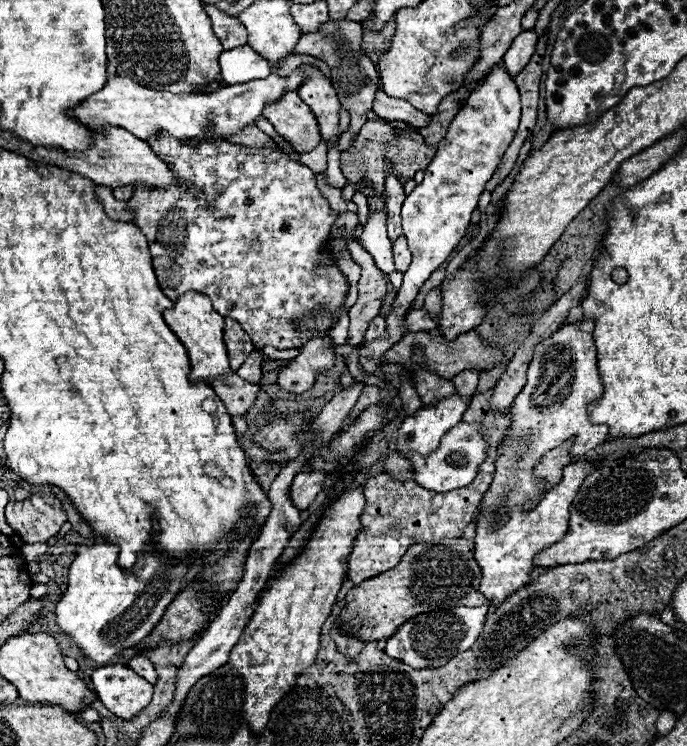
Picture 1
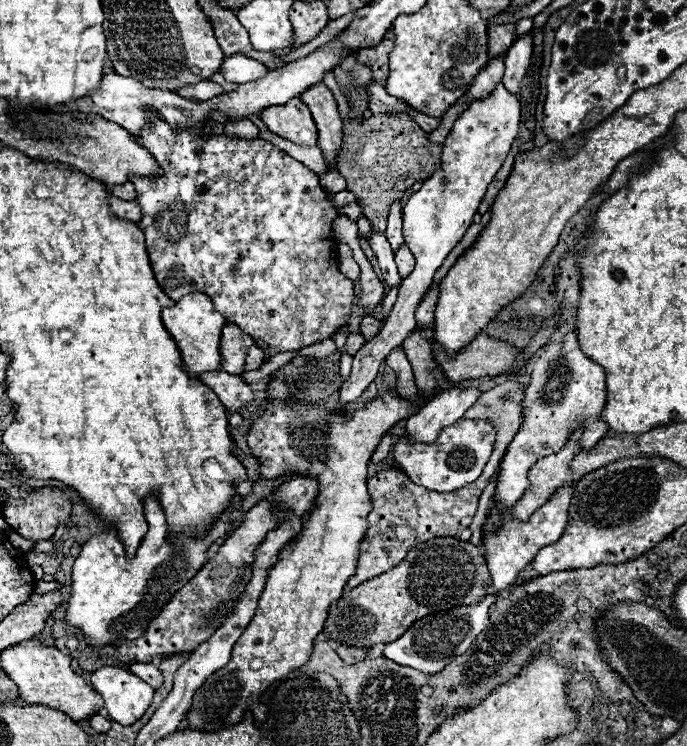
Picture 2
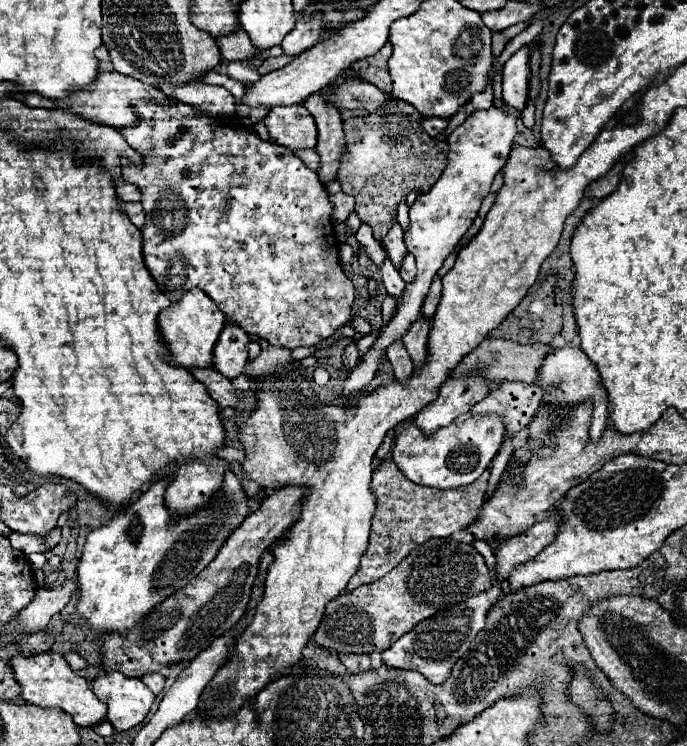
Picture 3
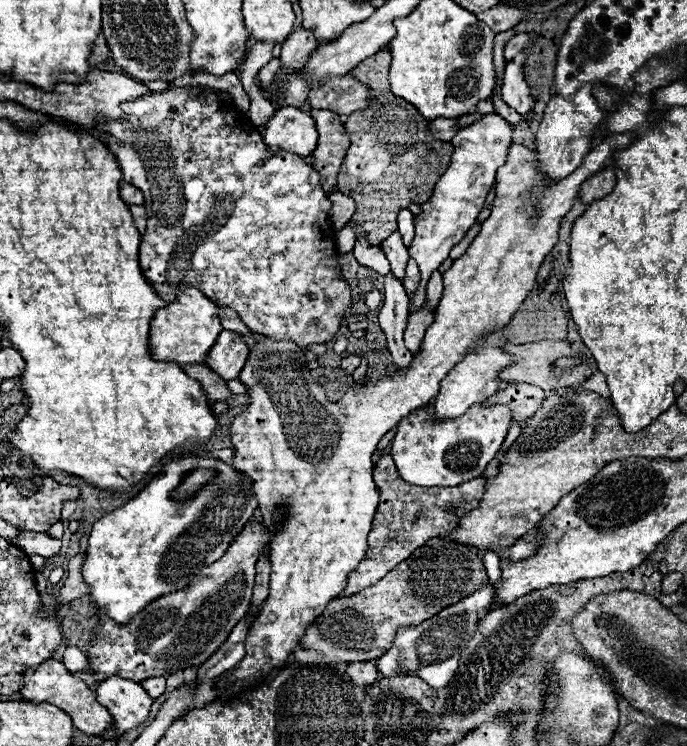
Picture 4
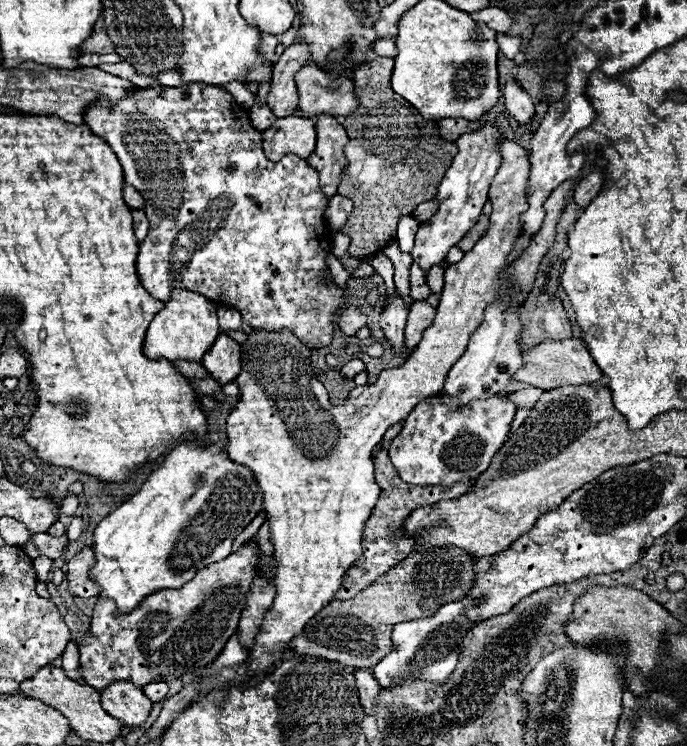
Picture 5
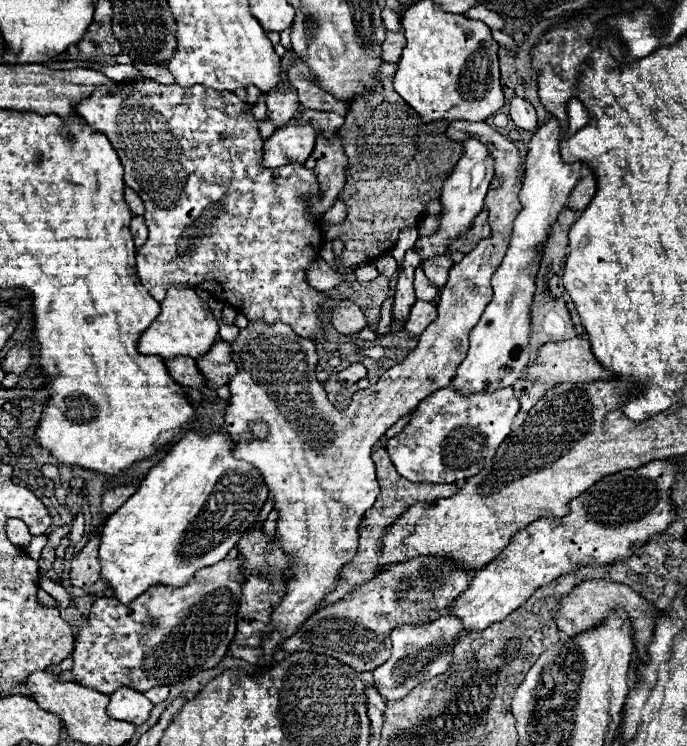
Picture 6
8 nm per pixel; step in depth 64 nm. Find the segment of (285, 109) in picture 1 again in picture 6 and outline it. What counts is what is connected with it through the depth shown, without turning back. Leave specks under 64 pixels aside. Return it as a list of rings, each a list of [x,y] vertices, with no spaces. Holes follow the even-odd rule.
[[[290,120],[264,142],[264,166],[276,168],[286,162],[306,162],[314,150],[316,130],[310,124]]]

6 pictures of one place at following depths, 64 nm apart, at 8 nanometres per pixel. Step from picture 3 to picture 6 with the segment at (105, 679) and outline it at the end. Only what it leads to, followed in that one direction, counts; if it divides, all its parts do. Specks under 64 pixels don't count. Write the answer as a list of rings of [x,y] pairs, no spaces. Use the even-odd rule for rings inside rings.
[[[128,686],[114,690],[108,698],[110,698],[108,708],[106,708],[108,716],[116,720],[126,720],[136,726],[148,720],[150,710],[154,706],[142,692],[136,692],[134,688],[128,688]]]

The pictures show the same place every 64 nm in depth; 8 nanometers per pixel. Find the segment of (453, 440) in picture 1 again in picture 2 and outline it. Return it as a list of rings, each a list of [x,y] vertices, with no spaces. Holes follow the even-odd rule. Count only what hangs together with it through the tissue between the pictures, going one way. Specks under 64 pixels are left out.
[[[460,418],[456,424],[440,432],[436,444],[416,444],[400,438],[394,448],[394,460],[402,466],[412,482],[422,484],[434,492],[452,492],[472,484],[482,474],[482,468],[488,462],[496,440],[492,432],[494,428],[490,422]]]

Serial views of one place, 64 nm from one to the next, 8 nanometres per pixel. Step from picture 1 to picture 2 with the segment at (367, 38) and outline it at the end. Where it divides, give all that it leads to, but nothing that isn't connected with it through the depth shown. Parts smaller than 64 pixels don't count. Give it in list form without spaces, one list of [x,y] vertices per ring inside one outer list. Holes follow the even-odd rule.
[[[388,28],[388,32],[384,34],[384,38],[372,46],[372,48],[362,48],[358,52],[360,60],[364,60],[364,64],[368,64],[374,72],[374,80],[380,82],[382,86],[386,84],[386,76],[388,76],[388,54],[394,48],[394,32],[392,28]]]

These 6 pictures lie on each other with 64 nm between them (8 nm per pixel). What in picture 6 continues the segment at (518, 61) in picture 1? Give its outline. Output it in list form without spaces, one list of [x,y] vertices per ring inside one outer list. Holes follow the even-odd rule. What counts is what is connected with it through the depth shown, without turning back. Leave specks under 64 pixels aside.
[[[514,94],[510,98],[510,120],[520,130],[528,130],[528,132],[536,130],[536,110],[526,98],[522,98],[518,94]]]

